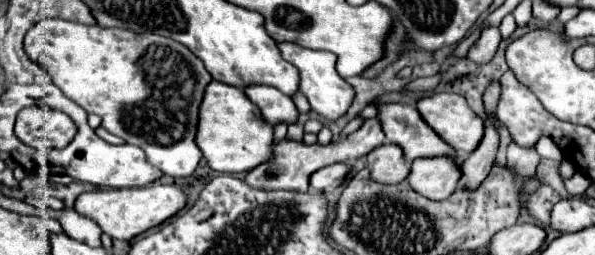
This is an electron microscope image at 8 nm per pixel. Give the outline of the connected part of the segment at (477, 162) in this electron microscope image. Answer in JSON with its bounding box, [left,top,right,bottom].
[461,122,499,190]

